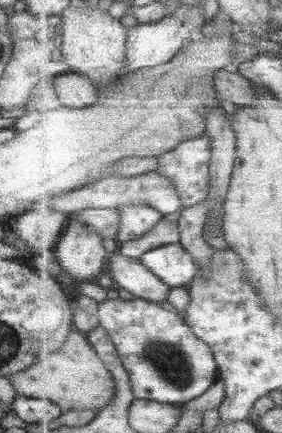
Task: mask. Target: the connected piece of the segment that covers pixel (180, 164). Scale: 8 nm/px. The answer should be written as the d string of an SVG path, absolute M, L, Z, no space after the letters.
M206 132L163 154L158 171L175 182L183 198L182 206L190 207L209 197L212 161L213 138Z

